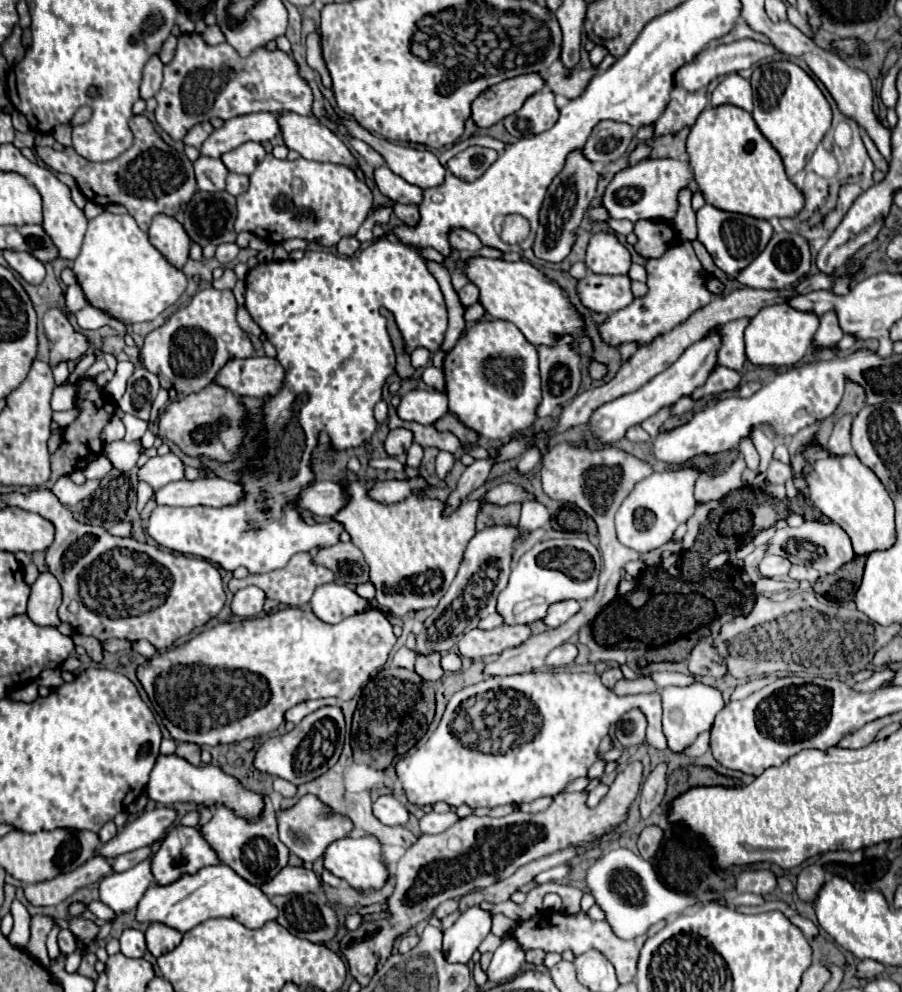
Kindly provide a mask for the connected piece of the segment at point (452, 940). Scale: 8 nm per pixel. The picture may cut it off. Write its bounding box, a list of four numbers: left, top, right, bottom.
[442,907,490,963]

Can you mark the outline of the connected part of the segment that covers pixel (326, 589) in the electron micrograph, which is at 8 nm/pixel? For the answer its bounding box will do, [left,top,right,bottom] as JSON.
[312,583,366,623]

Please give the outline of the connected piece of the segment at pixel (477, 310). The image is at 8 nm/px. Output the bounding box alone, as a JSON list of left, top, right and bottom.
[464,303,484,323]

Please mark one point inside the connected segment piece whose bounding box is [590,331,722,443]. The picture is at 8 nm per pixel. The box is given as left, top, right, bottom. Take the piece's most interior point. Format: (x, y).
(610, 422)

